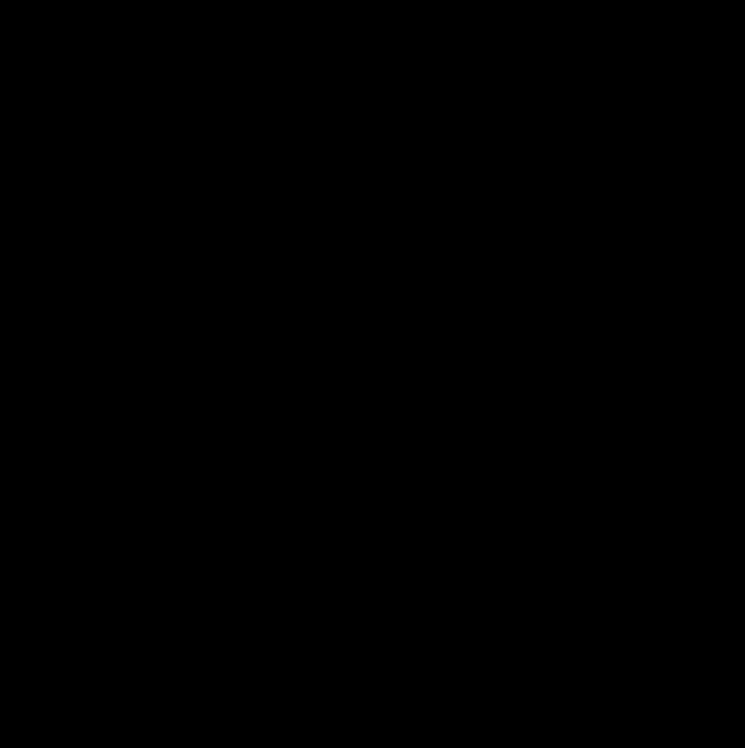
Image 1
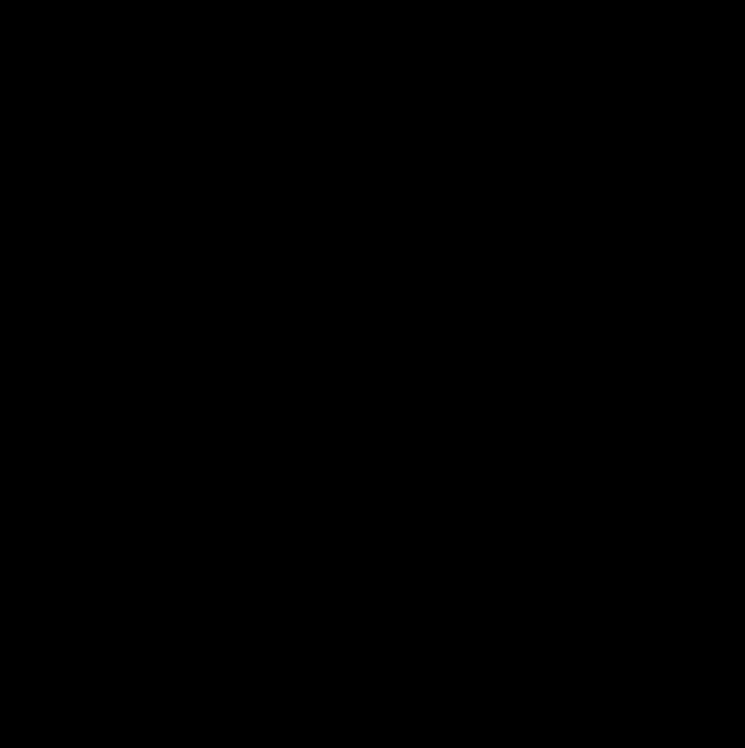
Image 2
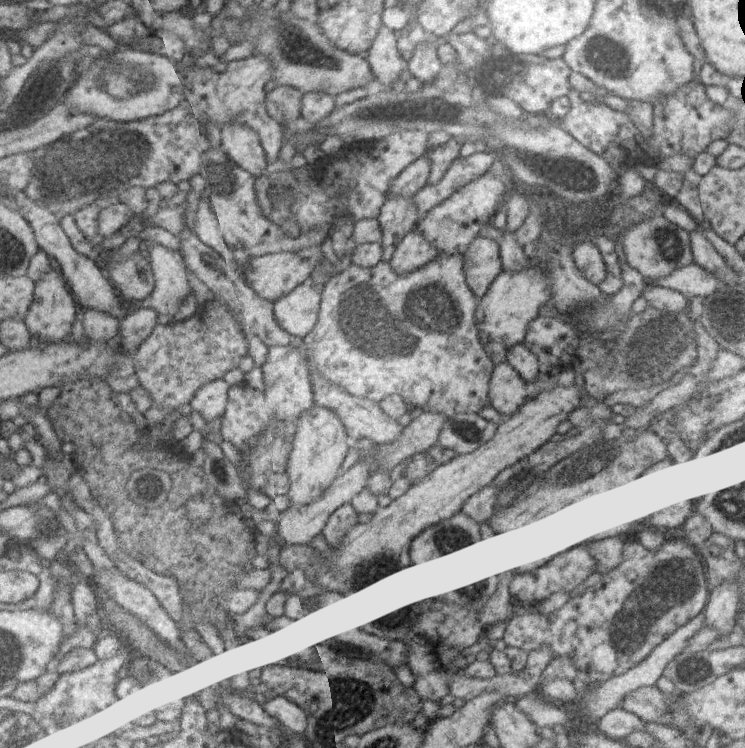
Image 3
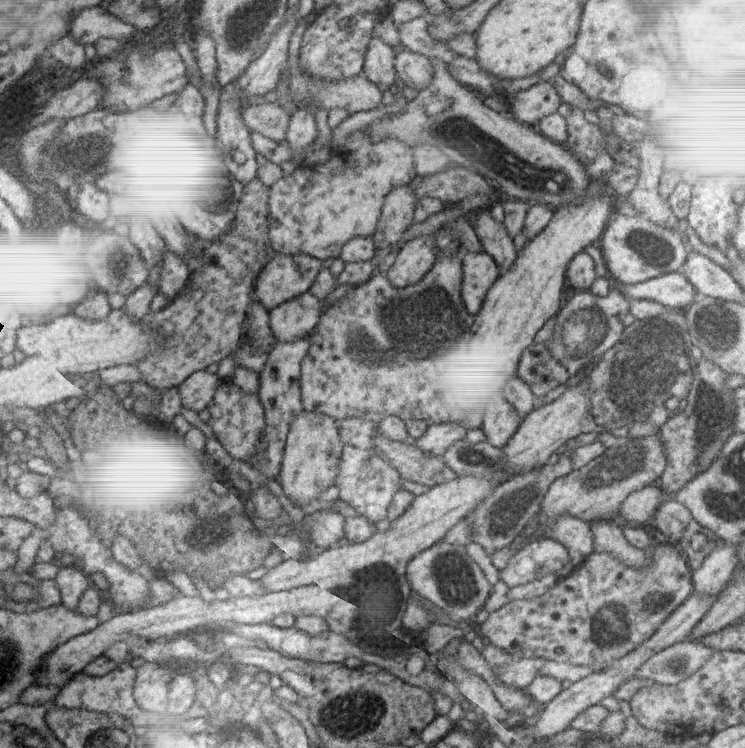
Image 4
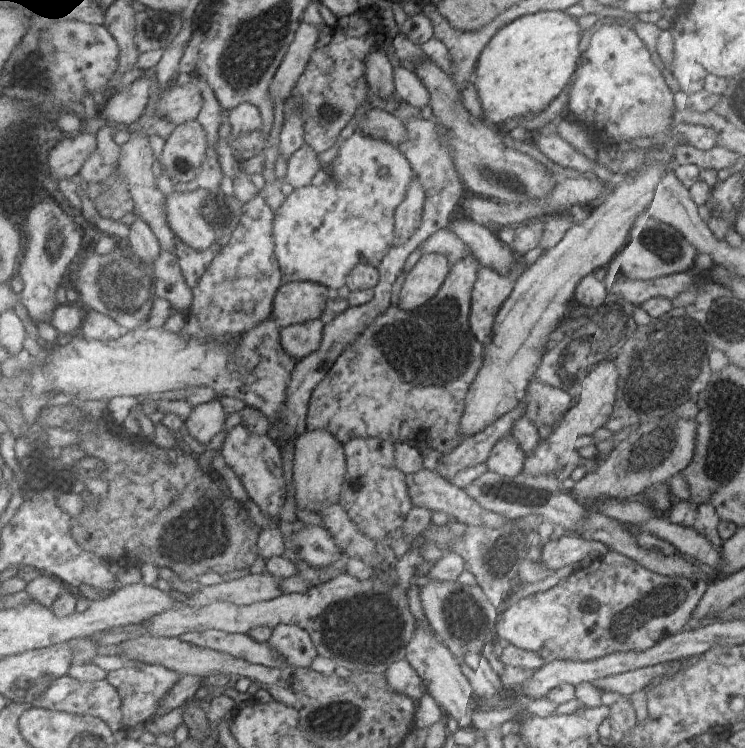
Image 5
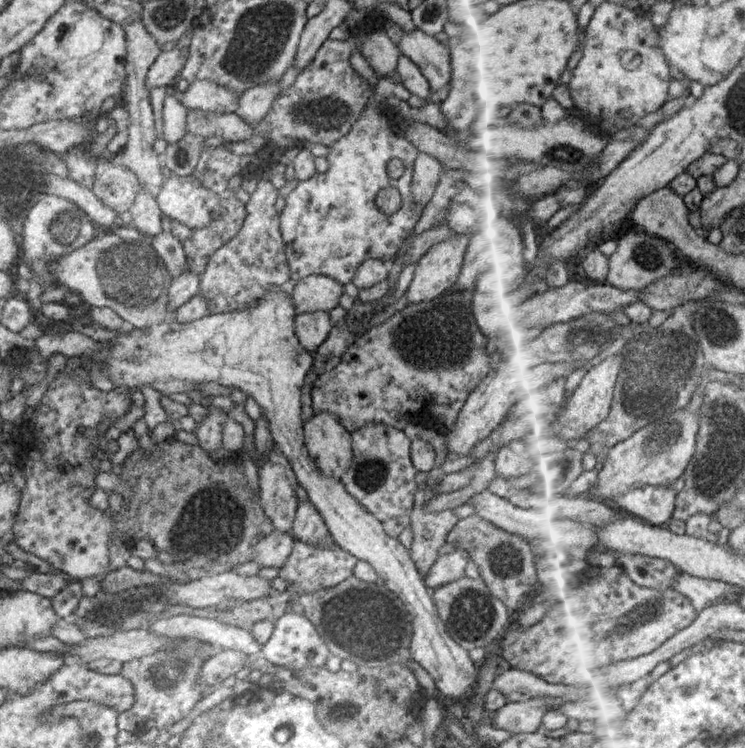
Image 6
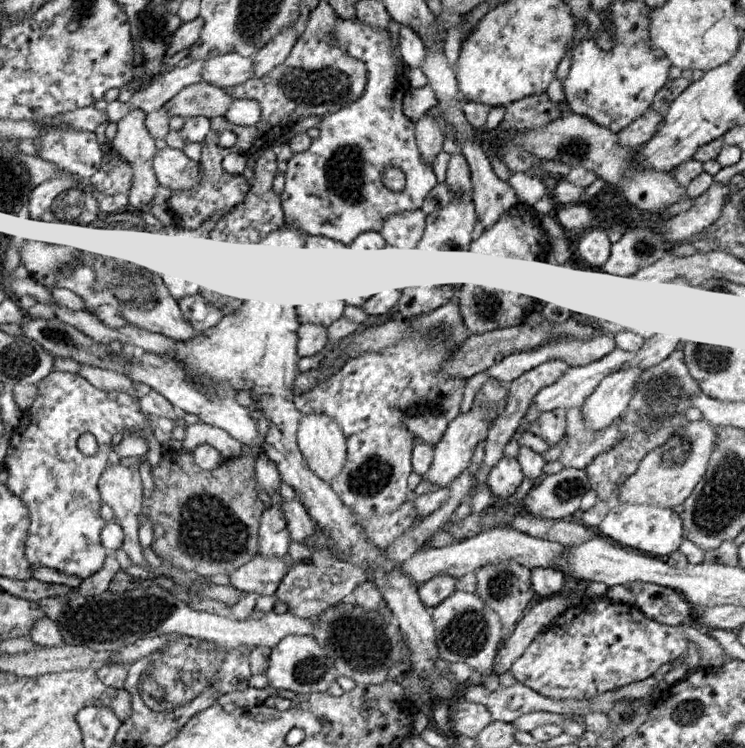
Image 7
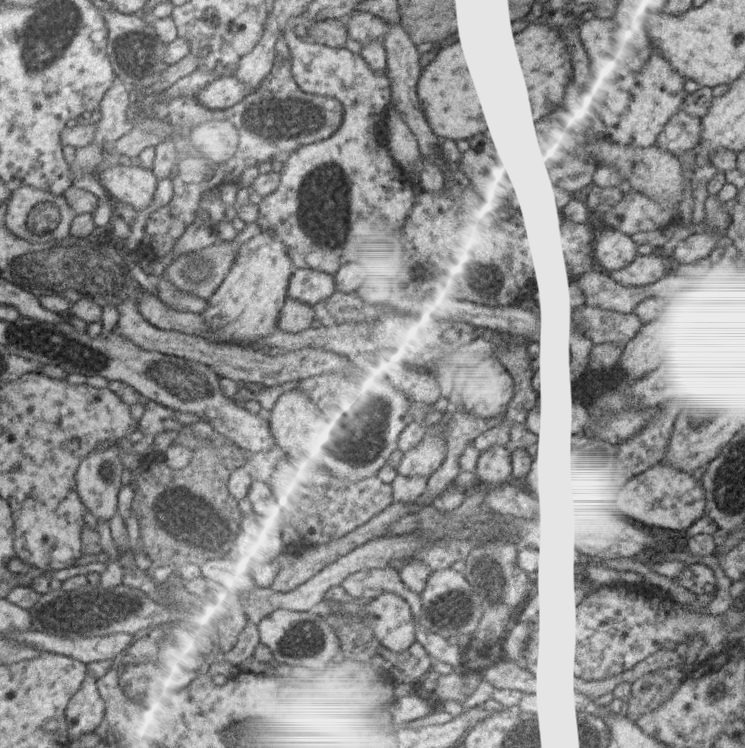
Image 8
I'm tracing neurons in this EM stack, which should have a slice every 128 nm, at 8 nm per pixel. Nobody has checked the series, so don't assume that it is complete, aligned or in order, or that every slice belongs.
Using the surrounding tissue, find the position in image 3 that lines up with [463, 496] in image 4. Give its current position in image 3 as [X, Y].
[467, 476]

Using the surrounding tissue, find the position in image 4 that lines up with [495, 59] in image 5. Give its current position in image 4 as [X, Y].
[487, 34]

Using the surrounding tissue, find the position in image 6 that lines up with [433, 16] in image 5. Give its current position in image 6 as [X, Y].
[442, 9]

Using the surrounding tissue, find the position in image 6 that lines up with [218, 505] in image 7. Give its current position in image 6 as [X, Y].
[223, 494]

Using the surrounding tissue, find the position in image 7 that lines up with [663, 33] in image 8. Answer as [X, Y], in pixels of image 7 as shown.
[639, 21]

